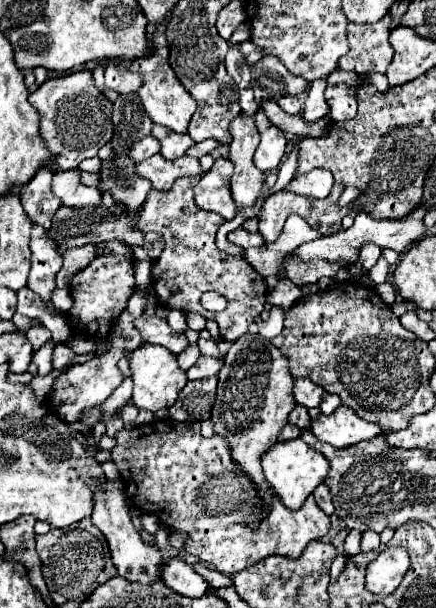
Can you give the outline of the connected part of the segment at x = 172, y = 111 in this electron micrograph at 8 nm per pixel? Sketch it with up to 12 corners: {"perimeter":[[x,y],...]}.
{"perimeter":[[162,21],[150,57],[134,59],[142,105],[156,125],[186,133],[196,101],[168,63]]}

